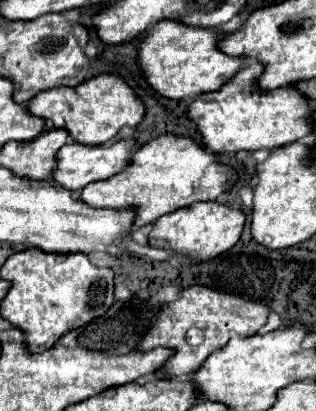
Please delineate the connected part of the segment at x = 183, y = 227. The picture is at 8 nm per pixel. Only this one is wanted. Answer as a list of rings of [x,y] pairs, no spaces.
[[[198,202],[186,208],[180,208],[178,212],[170,212],[162,216],[152,232],[150,232],[150,246],[154,248],[166,248],[176,254],[186,254],[192,260],[210,260],[226,250],[230,250],[242,234],[246,222],[246,214],[238,208],[230,208],[220,202]]]

